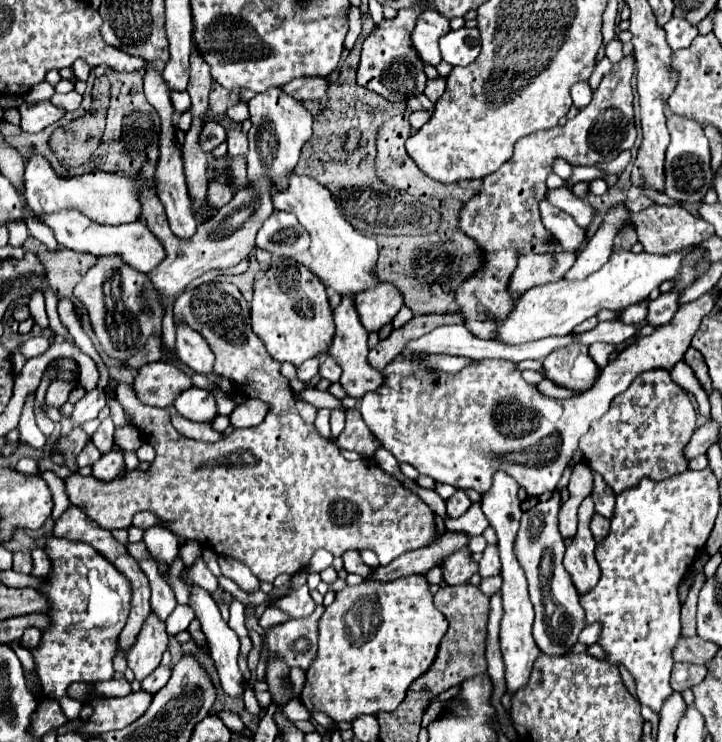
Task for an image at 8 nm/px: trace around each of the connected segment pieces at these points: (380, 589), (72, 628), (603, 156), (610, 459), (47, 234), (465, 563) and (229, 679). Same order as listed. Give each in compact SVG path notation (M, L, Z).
M410 575L396 581L362 581L356 587L346 585L318 621L318 653L306 671L306 683L300 701L310 713L324 713L332 721L352 721L360 713L394 711L410 683L420 677L434 661L438 643L448 629L448 621L434 607L430 583L424 575Z
M52 537L48 539L44 551L52 561L52 573L48 575L48 585L42 587L52 607L48 613L52 617L52 625L48 631L44 631L40 647L34 649L32 655L36 661L36 671L44 695L60 701L62 697L66 697L66 687L74 681L106 681L114 675L112 657L116 655L116 637L124 629L130 611L130 585L110 561L106 561L96 549L92 549L82 541Z
M626 55L612 71L602 79L590 105L568 121L564 127L552 127L548 131L532 133L516 143L514 155L492 175L482 179L482 185L468 203L460 209L458 229L472 237L482 247L482 263L462 285L456 289L456 303L464 317L464 327L480 337L492 339L494 327L500 317L506 317L512 309L512 297L506 293L510 273L516 269L520 253L554 253L560 249L558 241L542 225L540 201L548 187L546 177L552 173L554 157L564 157L572 165L594 165L596 161L610 161L620 151L632 149L636 141L634 111L632 111L632 87L634 57Z
M654 369L636 377L630 389L612 401L608 413L580 439L580 451L584 453L584 461L604 477L614 493L620 493L642 477L660 481L686 471L688 461L684 461L682 449L694 429L696 411L690 397L670 379L668 371Z
M26 221L26 225L30 229L30 235L36 237L38 241L42 241L48 249L56 249L58 247L58 243L54 239L54 233L52 233L52 229L48 229L48 225L44 225L42 221Z
M462 549L452 553L448 559L442 561L442 571L444 571L444 581L448 585L460 585L466 583L476 571L478 571L478 563L474 563L470 559L470 551Z
M188 567L182 569L180 581L182 581L182 583L188 587L188 591L190 591L190 607L194 609L196 619L200 621L202 631L204 631L204 635L206 635L208 649L210 649L210 655L212 655L212 659L214 659L214 663L216 663L216 669L218 669L218 675L220 675L222 689L224 689L228 695L232 695L232 697L242 695L242 691L244 691L242 685L240 685L240 683L242 683L242 673L240 673L238 663L236 663L236 659L238 659L238 649L240 649L238 635L236 635L236 633L228 627L228 623L222 619L220 609L218 609L216 601L212 599L212 595L210 595L210 593L204 593L204 589L200 589L198 585L192 585L192 583L188 581Z

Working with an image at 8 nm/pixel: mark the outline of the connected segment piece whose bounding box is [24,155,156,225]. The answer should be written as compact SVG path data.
M32 157L26 163L24 171L24 185L26 185L26 199L28 205L38 213L56 213L60 209L76 209L84 213L88 219L100 225L122 225L140 221L142 217L142 201L140 193L150 189L156 193L156 179L146 179L144 175L120 175L120 173L80 173L74 177L58 177L50 163L44 157Z

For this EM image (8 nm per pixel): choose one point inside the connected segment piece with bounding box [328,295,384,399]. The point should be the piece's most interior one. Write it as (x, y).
(349, 347)

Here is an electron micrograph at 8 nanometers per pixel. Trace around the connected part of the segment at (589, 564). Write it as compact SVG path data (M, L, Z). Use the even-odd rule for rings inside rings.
M586 497L578 509L578 519L582 519L582 527L578 529L574 541L568 545L564 555L564 569L570 573L574 587L578 593L588 593L596 581L600 579L600 567L596 565L594 547L596 541L590 533L590 513L594 513L594 503L590 497Z

